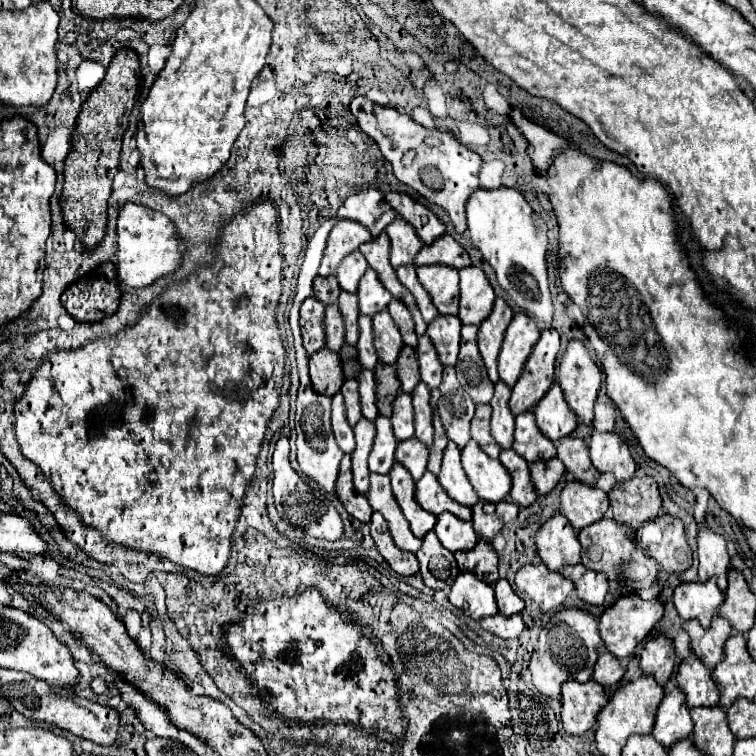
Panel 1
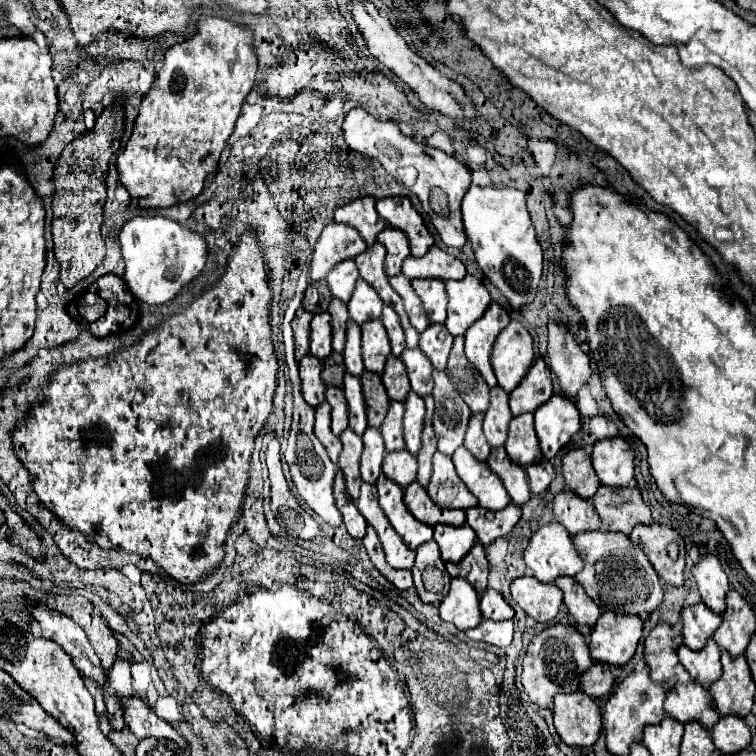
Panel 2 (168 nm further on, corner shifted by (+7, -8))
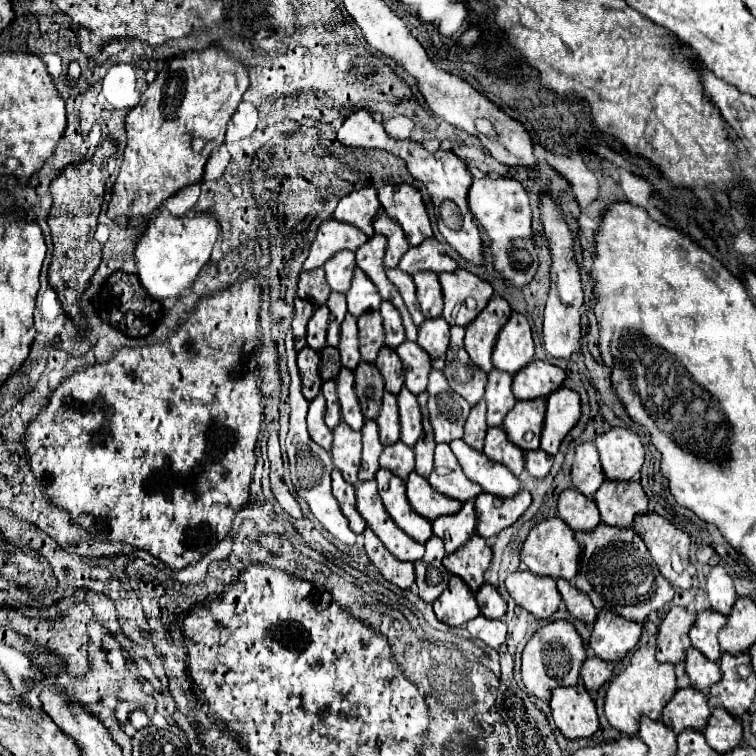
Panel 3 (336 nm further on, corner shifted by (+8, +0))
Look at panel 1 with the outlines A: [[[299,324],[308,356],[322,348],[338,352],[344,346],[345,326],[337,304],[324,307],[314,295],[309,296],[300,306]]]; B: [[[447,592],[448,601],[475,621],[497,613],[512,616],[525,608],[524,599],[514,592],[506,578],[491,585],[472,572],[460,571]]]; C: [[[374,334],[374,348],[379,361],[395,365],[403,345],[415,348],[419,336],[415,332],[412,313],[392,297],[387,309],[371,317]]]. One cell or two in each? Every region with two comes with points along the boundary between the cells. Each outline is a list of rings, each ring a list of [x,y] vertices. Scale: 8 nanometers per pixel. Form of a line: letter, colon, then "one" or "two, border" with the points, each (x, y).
A: two, border (325, 307), (323, 317), (325, 347)
B: two, border (493, 585), (494, 599), (498, 612)
C: two, border (387, 308), (389, 315), (399, 330), (400, 339), (403, 344)

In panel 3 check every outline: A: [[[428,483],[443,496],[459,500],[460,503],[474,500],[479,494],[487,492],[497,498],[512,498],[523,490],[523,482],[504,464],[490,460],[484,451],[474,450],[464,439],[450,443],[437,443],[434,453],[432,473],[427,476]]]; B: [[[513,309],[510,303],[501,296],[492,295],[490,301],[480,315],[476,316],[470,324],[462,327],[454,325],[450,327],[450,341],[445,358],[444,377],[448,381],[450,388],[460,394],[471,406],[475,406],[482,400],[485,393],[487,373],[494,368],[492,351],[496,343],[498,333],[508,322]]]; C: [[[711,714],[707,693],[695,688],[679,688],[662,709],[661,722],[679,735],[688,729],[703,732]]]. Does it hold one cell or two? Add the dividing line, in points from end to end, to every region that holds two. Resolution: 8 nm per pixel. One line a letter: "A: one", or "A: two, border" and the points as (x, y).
A: two, border (449, 443), (448, 445), (463, 473), (477, 483), (483, 491)
B: two, border (465, 327), (463, 340), (465, 351), (486, 373)
C: one

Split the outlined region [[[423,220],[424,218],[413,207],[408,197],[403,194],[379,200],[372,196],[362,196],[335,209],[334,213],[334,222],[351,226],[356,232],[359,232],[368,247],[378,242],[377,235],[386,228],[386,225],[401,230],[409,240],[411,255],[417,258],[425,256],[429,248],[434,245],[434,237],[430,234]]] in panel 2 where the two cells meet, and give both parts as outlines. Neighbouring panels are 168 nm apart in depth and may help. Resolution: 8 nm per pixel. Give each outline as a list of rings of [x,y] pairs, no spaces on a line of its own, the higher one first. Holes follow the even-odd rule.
[[[393,195],[376,200],[376,210],[386,225],[404,232],[409,240],[411,255],[420,258],[434,245],[434,237],[427,229],[424,218],[413,207],[406,195]]]
[[[362,196],[335,209],[334,222],[347,224],[359,232],[362,240],[370,247],[377,241],[377,235],[386,228],[386,222],[376,210],[376,198]]]

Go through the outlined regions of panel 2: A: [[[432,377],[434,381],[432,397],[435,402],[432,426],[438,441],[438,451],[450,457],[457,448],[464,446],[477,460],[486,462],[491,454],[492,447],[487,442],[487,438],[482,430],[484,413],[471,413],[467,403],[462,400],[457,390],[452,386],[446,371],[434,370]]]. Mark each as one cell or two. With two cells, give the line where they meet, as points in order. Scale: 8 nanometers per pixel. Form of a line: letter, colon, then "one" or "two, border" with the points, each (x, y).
A: two, border (472, 414), (468, 419), (463, 436), (464, 445)

